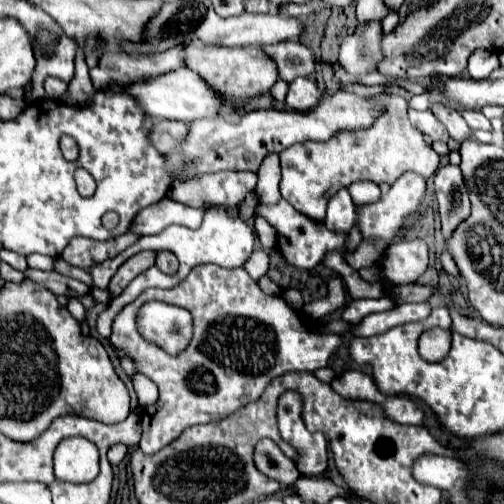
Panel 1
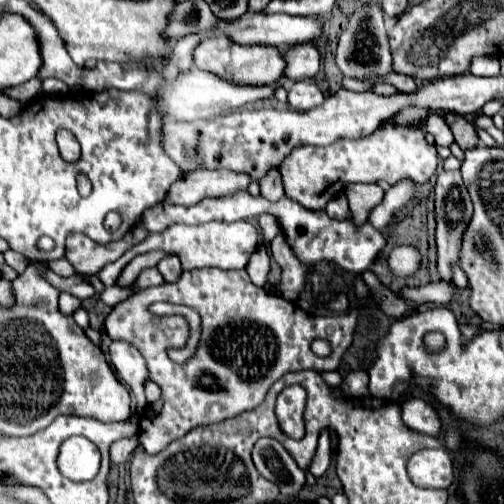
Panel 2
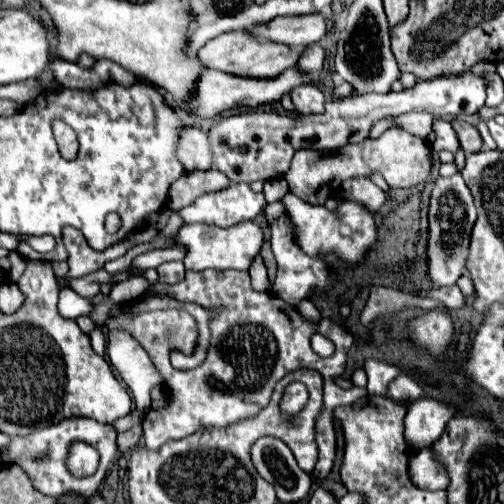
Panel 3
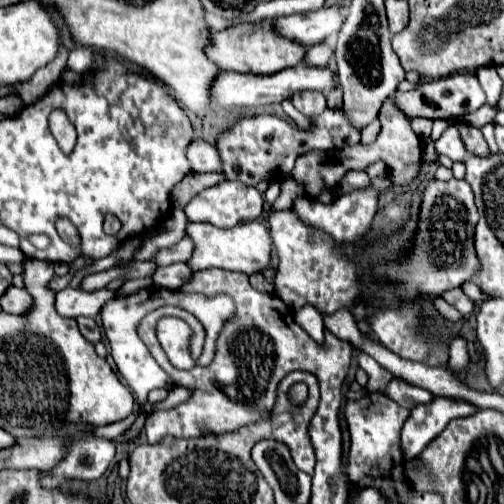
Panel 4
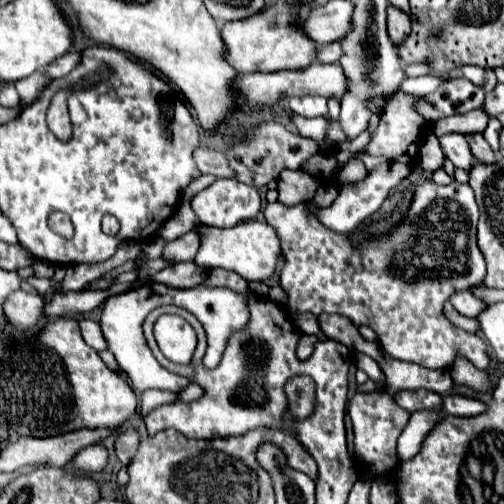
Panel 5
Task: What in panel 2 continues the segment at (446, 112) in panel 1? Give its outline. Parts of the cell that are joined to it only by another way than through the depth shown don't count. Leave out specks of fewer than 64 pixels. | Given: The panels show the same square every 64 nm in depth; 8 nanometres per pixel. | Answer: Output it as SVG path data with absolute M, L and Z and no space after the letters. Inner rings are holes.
M448 114L446 120L448 120L448 126L452 128L456 144L462 150L470 150L470 148L478 146L478 134L476 134L476 128L472 122L468 122L464 116L456 116L456 114Z

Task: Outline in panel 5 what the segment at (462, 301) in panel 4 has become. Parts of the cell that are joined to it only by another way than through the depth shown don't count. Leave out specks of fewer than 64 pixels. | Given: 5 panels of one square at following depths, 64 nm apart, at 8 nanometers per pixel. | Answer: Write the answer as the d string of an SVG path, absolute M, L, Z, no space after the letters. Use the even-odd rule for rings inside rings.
M456 292L450 302L454 304L454 308L462 314L462 316L468 316L468 318L478 318L478 314L482 310L486 310L486 302L480 300L478 296L474 296L472 292Z

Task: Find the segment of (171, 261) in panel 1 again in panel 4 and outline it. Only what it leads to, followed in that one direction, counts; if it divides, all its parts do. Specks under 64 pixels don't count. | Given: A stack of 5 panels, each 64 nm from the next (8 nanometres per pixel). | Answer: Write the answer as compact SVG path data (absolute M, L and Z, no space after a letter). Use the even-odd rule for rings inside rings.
M170 264L166 268L158 268L152 276L156 286L164 286L172 290L182 288L190 278L192 278L192 270L188 268L188 264Z

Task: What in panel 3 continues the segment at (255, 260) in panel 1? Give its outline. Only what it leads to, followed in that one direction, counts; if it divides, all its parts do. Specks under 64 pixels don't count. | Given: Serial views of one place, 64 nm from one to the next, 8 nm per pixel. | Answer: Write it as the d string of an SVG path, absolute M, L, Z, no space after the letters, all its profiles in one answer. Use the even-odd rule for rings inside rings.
M256 260L252 270L250 270L250 278L252 278L252 288L254 290L270 290L270 282L268 282L268 274L266 274L266 266L264 260Z

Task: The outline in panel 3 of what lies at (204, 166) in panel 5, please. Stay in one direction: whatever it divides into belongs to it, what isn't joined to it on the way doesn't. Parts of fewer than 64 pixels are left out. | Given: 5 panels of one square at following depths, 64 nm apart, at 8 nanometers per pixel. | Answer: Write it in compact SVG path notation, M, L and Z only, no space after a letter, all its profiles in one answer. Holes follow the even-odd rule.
M184 128L182 130L176 152L178 152L178 158L188 172L214 168L208 136L198 128Z

